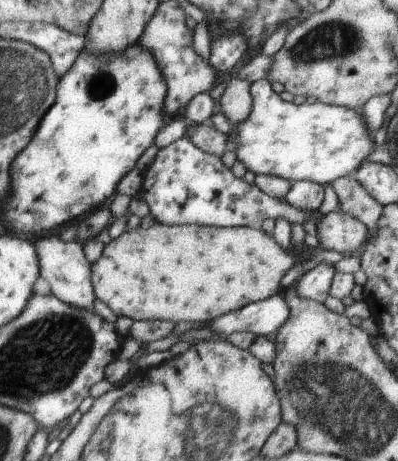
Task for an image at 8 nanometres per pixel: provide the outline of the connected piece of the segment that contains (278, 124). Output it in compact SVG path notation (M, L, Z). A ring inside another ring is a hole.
M266 78L251 84L251 97L252 112L244 122L237 125L238 136L235 141L230 141L230 149L235 147L237 159L256 175L272 175L289 181L312 181L326 186L337 178L353 176L372 151L379 148L375 145L374 135L369 131L367 120L359 113L360 110L318 100L313 104L305 102L300 105L293 101L286 102L272 89L271 82Z

